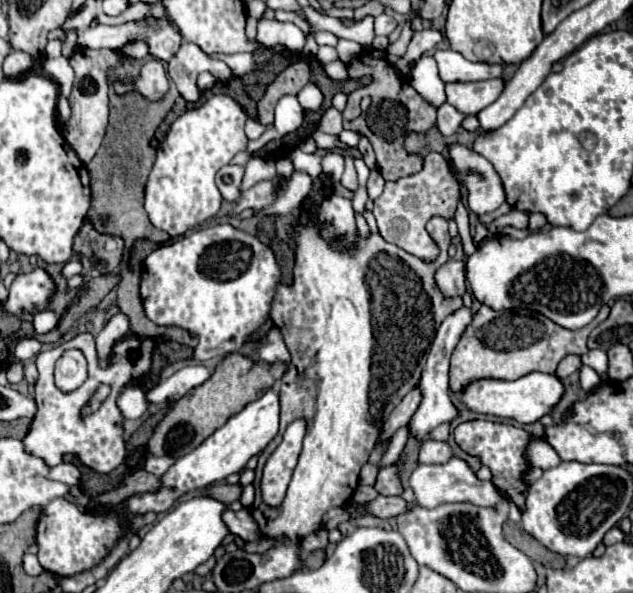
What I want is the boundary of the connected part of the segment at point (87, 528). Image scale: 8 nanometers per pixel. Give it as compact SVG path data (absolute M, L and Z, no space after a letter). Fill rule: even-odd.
M55 498L49 502L37 524L37 546L39 546L39 564L53 574L73 576L97 566L107 552L115 546L115 542L123 536L125 524L119 520L117 510L109 510L107 516L93 516L81 512L75 504L65 498Z

